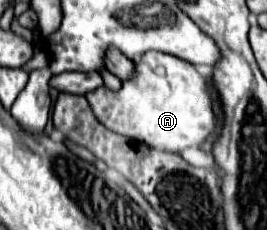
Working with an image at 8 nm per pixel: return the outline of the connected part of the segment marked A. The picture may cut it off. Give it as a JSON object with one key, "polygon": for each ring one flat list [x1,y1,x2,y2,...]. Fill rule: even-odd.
{"polygon":[[146,51,144,57,134,63,134,75,126,81,122,81,122,87,118,91,110,91,108,87,98,87,96,91,86,93,86,99,102,125,114,133,120,133,124,137,130,137,134,141,142,141,154,149,162,151,172,151,178,153,186,147,192,145,202,145,206,139,212,137,214,127,216,127,216,117,212,113,212,97,210,97,210,87,208,81,202,79,202,75,186,61,158,53,158,51]]}

